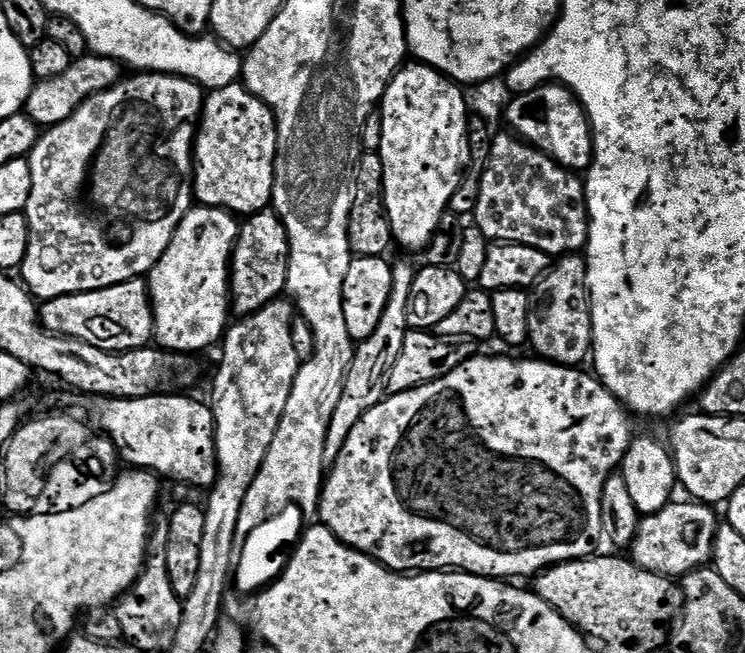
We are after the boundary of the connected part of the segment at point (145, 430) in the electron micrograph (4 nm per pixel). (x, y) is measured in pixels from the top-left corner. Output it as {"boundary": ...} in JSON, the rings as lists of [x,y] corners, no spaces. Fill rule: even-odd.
{"boundary":[[[153,394],[133,400],[100,398],[95,401],[99,431],[116,445],[123,463],[147,470],[165,481],[177,480],[192,488],[211,489],[216,483],[216,423],[211,407],[188,396]]]}

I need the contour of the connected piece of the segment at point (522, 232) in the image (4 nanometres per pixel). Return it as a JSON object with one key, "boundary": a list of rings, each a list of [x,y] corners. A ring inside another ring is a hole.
{"boundary":[[[507,134],[508,136],[497,135],[492,141],[492,149],[490,150],[490,158],[488,165],[484,167],[484,175],[480,181],[480,193],[478,194],[478,206],[474,213],[474,224],[482,230],[482,234],[490,242],[503,242],[506,244],[521,244],[522,246],[534,246],[538,250],[542,250],[549,258],[559,258],[569,254],[579,253],[588,247],[588,201],[584,198],[584,180],[571,168],[564,168],[561,164],[548,156],[539,148],[532,147],[531,144],[520,139],[515,134]]]}

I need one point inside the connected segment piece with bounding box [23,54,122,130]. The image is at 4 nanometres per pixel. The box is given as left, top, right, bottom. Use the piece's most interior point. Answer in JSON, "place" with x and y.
{"place":[51,101]}

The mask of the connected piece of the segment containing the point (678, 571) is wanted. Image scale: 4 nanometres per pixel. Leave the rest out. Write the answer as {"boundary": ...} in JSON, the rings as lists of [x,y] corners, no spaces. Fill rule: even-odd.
{"boundary":[[[670,502],[662,510],[647,513],[641,519],[636,537],[630,545],[630,559],[642,570],[683,578],[688,572],[703,568],[712,560],[718,519],[716,520],[717,509],[711,504],[676,503]]]}

